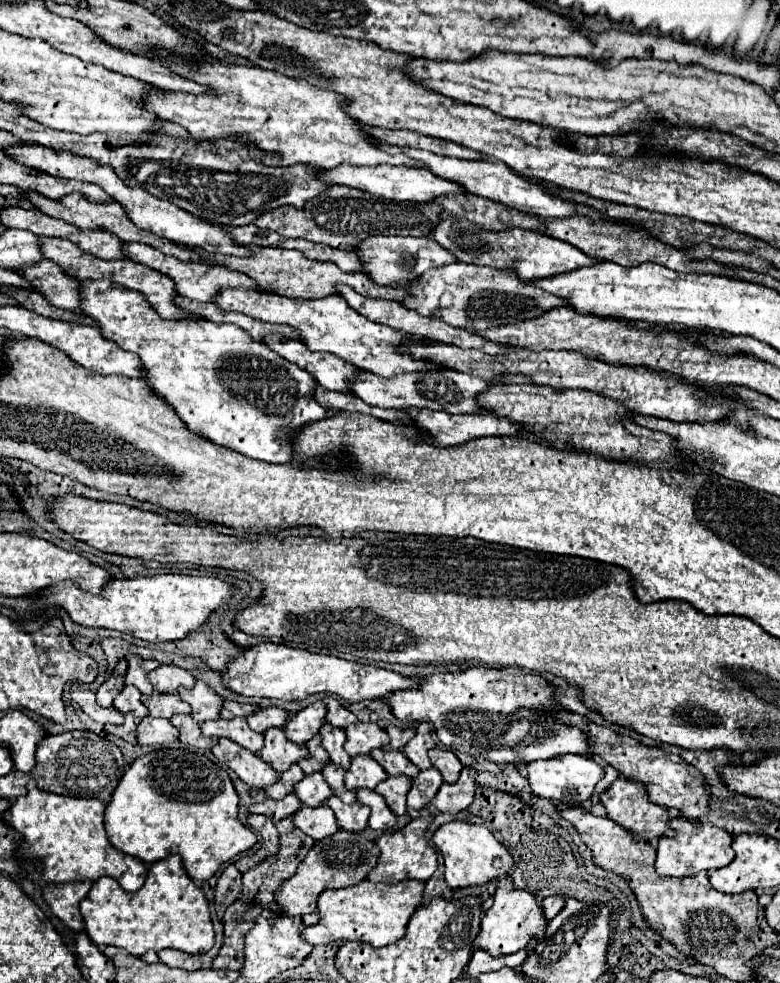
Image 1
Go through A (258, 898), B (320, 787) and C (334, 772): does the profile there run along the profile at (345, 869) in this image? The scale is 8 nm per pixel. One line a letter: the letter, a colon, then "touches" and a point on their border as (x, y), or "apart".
A: touches (289, 877)
B: apart
C: apart

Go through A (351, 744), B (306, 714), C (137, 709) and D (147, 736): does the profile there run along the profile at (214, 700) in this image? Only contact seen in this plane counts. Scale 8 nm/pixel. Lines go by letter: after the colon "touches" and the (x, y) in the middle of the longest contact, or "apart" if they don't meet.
A: apart
B: apart
C: apart
D: apart

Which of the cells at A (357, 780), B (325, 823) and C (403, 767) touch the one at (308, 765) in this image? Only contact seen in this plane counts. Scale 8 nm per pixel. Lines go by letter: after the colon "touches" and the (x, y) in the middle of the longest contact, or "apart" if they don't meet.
A: apart
B: apart
C: apart

